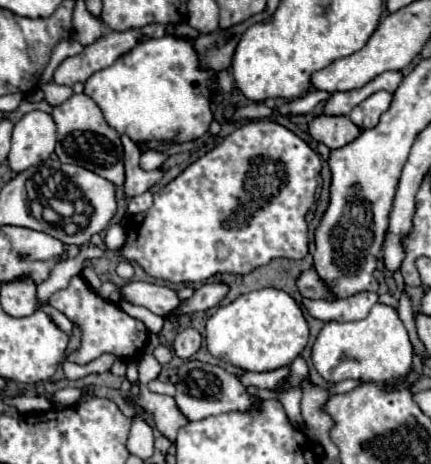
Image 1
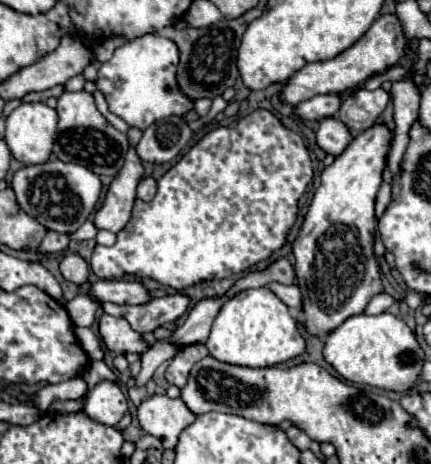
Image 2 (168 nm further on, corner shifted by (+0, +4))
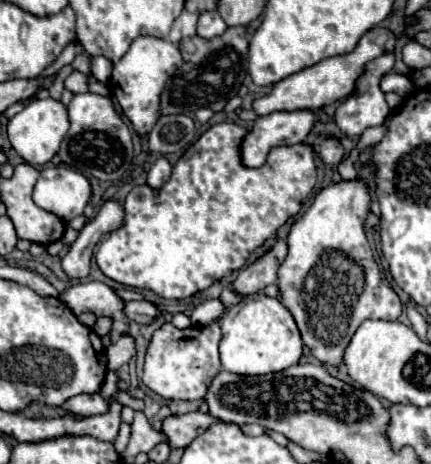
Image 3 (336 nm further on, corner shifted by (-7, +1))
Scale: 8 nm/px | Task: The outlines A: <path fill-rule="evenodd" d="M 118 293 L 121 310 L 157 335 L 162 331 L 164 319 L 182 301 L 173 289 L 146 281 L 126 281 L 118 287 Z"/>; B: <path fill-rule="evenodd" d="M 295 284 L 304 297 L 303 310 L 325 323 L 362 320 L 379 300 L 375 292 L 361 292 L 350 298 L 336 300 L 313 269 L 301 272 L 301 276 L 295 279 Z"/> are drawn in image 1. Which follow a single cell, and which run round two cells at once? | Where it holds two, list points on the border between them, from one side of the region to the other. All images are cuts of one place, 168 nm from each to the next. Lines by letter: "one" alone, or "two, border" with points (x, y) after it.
A: two, border (120, 300), (125, 299), (134, 305), (143, 306), (157, 313), (163, 319)
B: two, border (304, 298), (320, 298), (335, 299)

